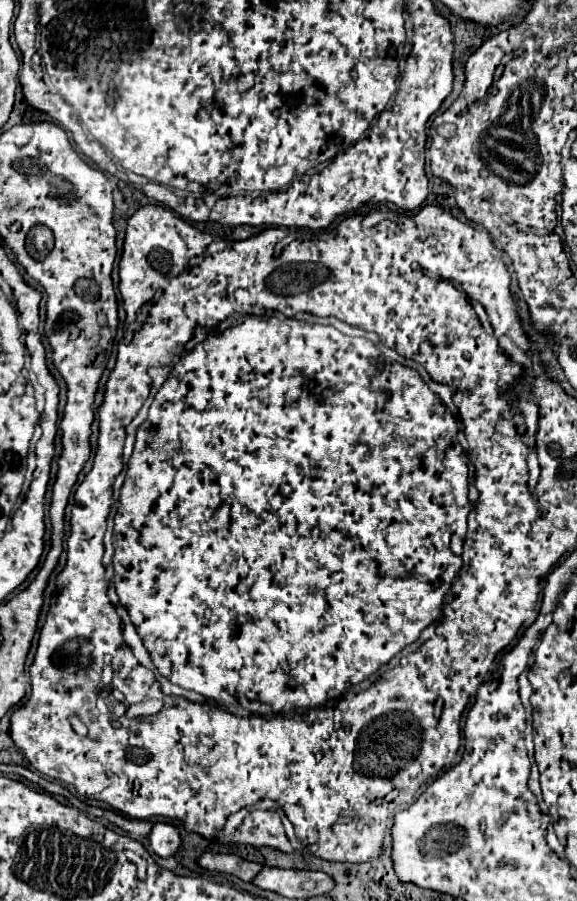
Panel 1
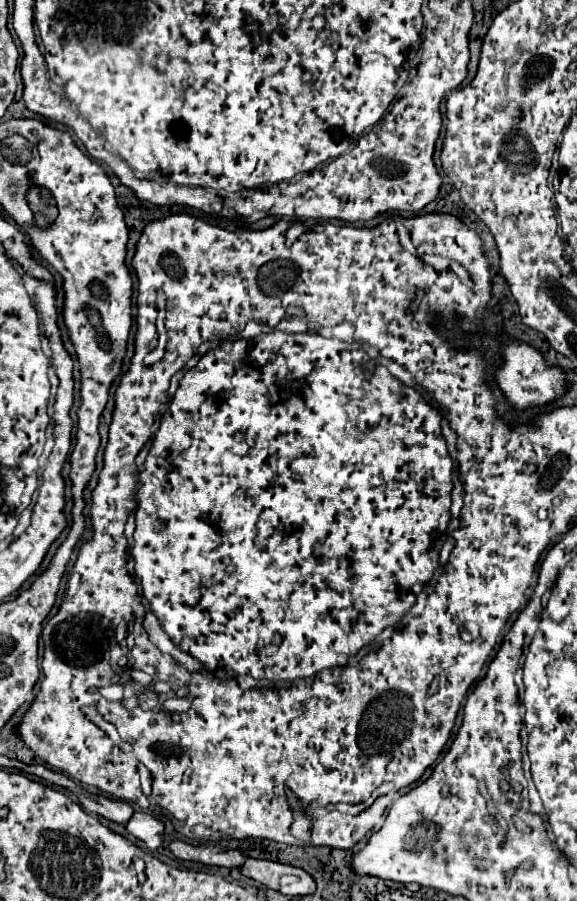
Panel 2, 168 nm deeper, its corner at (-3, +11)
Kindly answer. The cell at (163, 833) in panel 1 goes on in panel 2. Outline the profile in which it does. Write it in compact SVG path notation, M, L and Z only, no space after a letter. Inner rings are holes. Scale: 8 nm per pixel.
M134 813L124 827L132 837L142 841L142 847L148 851L158 849L164 841L164 825L150 813Z

